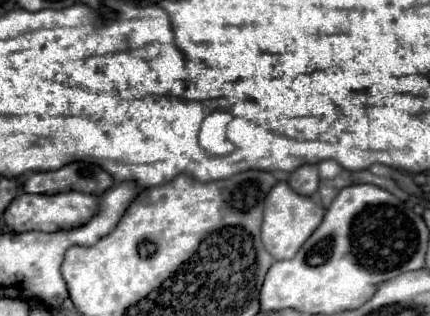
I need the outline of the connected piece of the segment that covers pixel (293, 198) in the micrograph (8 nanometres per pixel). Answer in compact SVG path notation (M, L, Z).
M278 181L264 201L264 223L262 223L262 243L274 259L290 259L304 245L304 241L320 225L326 209L318 205L312 197L302 197L290 189L286 181Z

